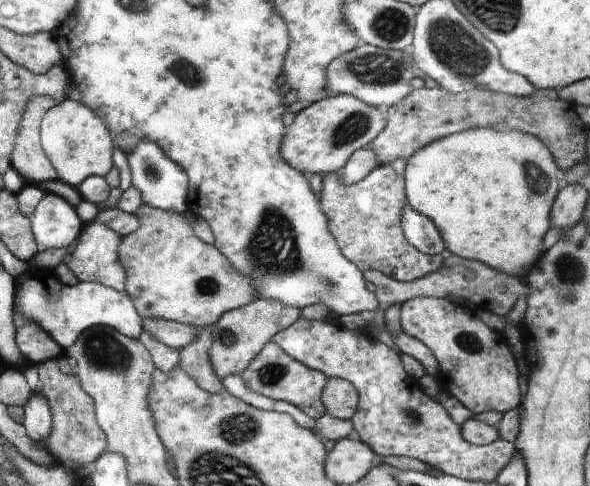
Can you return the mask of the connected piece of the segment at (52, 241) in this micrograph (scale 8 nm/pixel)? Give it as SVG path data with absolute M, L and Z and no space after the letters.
M52 192L40 200L30 220L38 251L70 246L85 226L75 207Z

